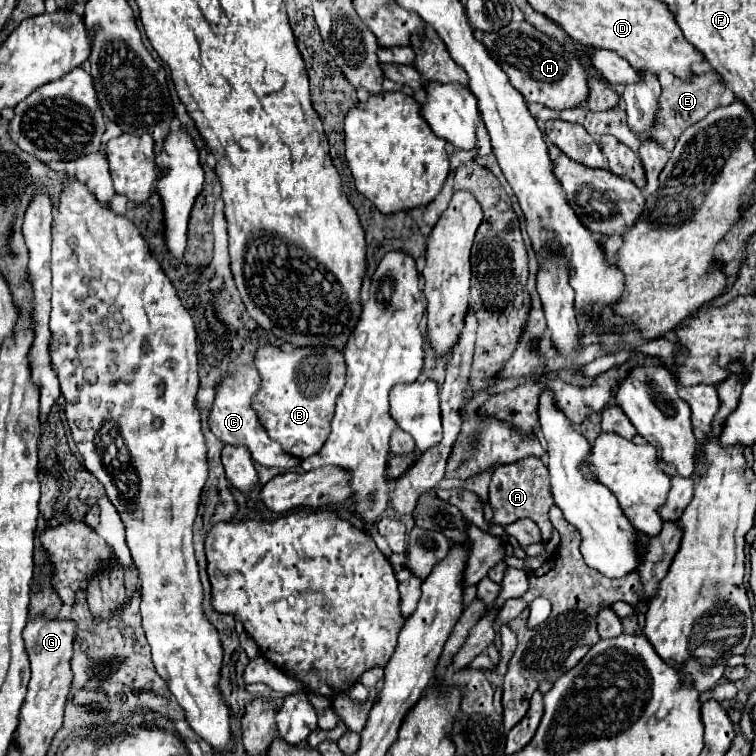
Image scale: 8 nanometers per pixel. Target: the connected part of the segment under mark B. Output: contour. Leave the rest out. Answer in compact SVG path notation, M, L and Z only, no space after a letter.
M259 346L255 366L261 376L261 390L253 400L253 408L267 434L295 458L305 460L317 454L329 436L335 400L345 386L343 352L333 352L331 348L295 348L283 352L277 346Z

